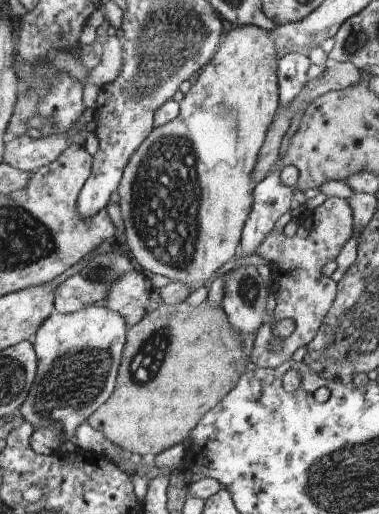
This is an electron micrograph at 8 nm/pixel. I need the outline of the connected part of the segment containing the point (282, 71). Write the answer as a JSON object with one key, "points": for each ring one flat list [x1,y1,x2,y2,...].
{"points":[[299,52,280,56,278,63,279,107,289,105,305,85,305,73,311,65,309,59]]}

